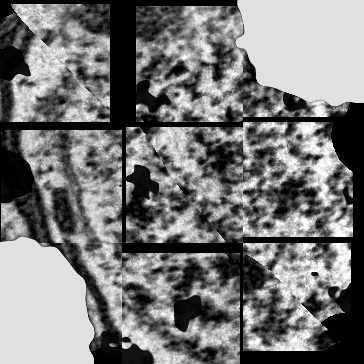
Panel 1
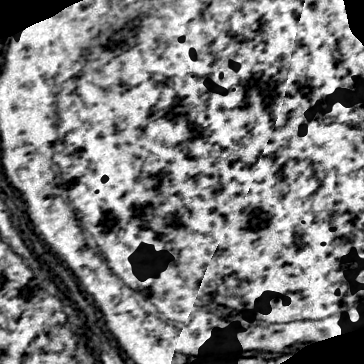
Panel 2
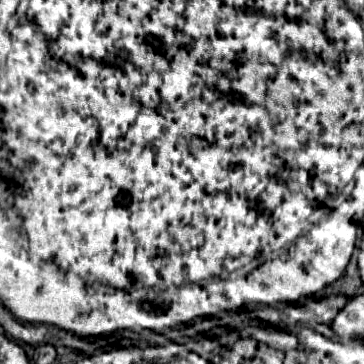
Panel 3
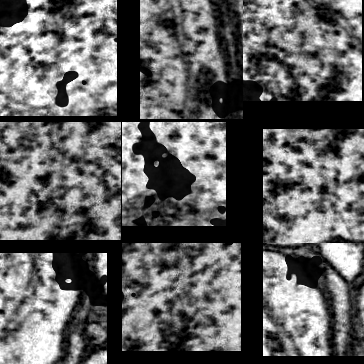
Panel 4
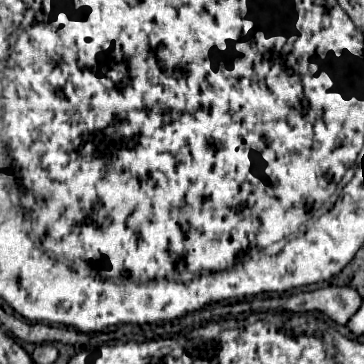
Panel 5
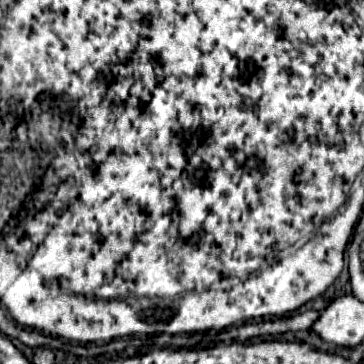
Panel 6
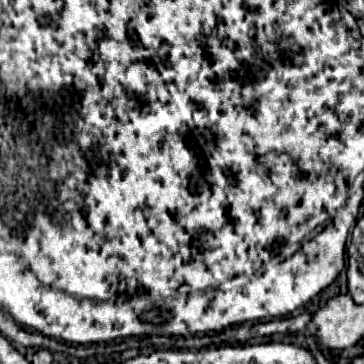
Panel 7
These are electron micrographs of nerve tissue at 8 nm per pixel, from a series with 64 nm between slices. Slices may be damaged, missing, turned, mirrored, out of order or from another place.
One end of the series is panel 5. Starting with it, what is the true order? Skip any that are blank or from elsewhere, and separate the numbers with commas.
5, 2, 3, 4, 1, 6, 7

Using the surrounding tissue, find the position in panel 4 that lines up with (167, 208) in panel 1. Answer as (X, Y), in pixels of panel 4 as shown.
(356, 191)

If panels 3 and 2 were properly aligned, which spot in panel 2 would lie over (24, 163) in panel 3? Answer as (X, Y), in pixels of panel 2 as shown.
(135, 43)

